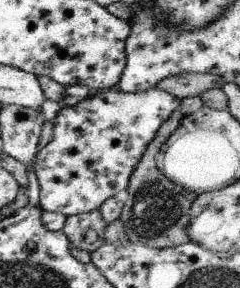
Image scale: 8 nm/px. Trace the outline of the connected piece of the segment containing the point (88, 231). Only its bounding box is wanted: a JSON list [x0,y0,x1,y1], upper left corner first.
[62,210,106,253]

